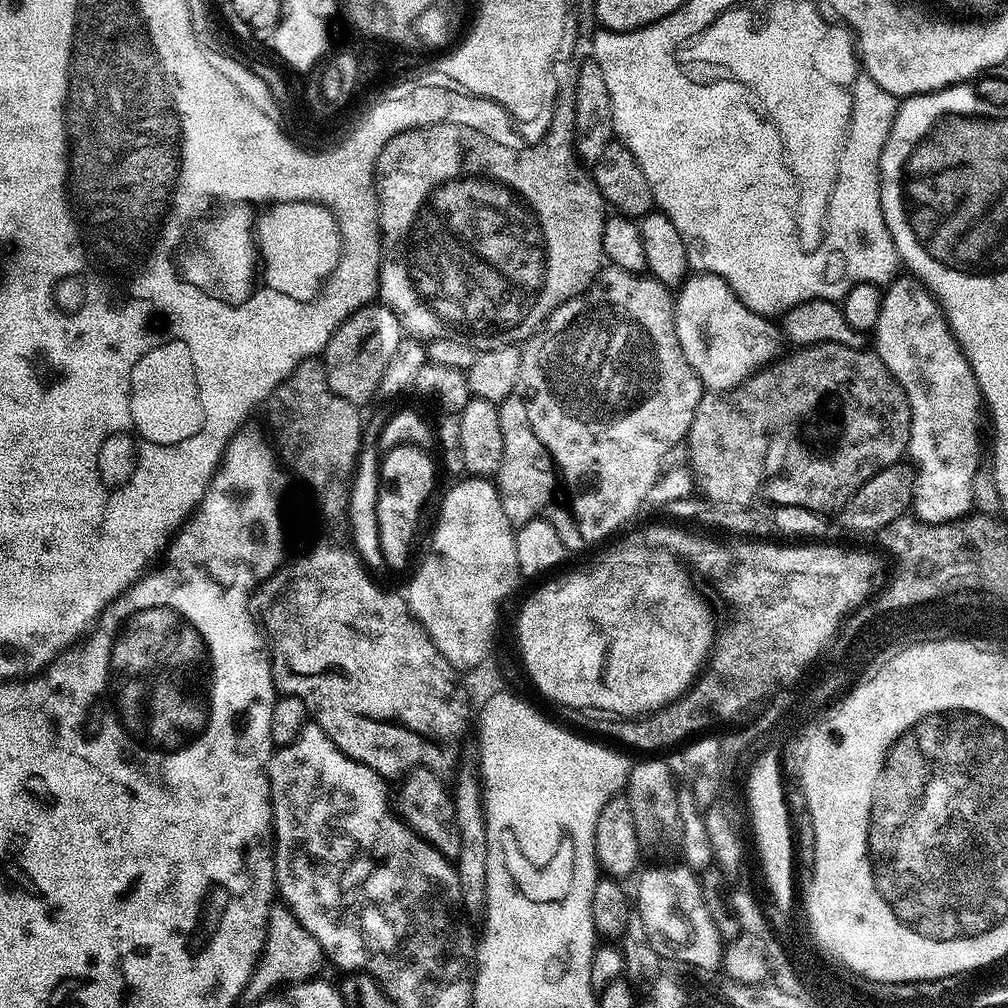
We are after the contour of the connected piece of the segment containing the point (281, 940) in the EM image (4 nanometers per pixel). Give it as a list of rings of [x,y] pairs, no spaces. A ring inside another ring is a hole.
[[[287,906],[273,907],[268,913],[268,926],[264,929],[264,948],[244,988],[243,999],[249,1002],[263,1000],[275,993],[279,984],[291,986],[319,977],[323,964],[326,964],[326,957],[322,946],[302,927],[294,913]]]

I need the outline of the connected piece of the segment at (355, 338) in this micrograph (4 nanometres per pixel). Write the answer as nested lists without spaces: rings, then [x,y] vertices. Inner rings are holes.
[[[383,303],[366,304],[353,316],[347,316],[338,326],[338,330],[334,330],[322,353],[326,382],[330,390],[357,406],[363,405],[363,400],[375,397],[386,366],[401,339],[400,323]]]

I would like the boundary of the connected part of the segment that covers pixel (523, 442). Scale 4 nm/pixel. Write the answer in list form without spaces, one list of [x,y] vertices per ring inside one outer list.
[[[516,392],[510,393],[504,403],[499,405],[499,409],[502,426],[502,462],[500,464],[506,464],[508,460],[508,476],[518,476],[518,494],[522,492],[522,502],[524,502],[522,508],[530,510],[530,518],[526,518],[526,522],[542,519],[554,527],[554,522],[550,522],[552,516],[546,510],[546,504],[554,498],[552,476],[548,466],[551,457],[544,454],[542,443],[538,441],[538,436],[530,426],[525,403]]]

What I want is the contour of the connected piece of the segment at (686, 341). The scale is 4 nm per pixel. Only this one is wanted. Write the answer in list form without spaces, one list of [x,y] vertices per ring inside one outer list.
[[[692,274],[680,285],[674,296],[676,333],[686,354],[686,362],[700,375],[705,389],[724,394],[739,388],[762,368],[781,355],[782,332],[766,316],[748,309],[722,278]]]

